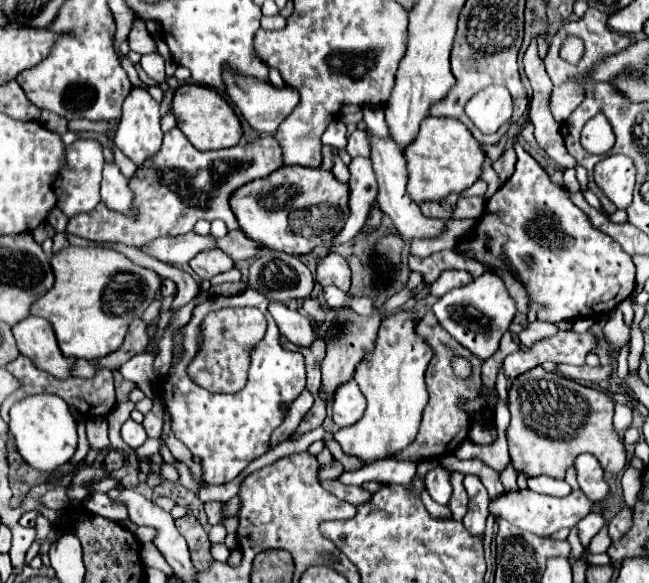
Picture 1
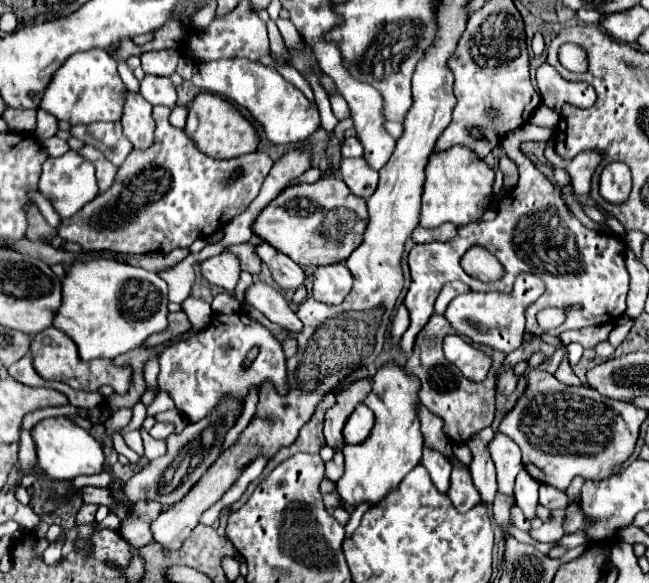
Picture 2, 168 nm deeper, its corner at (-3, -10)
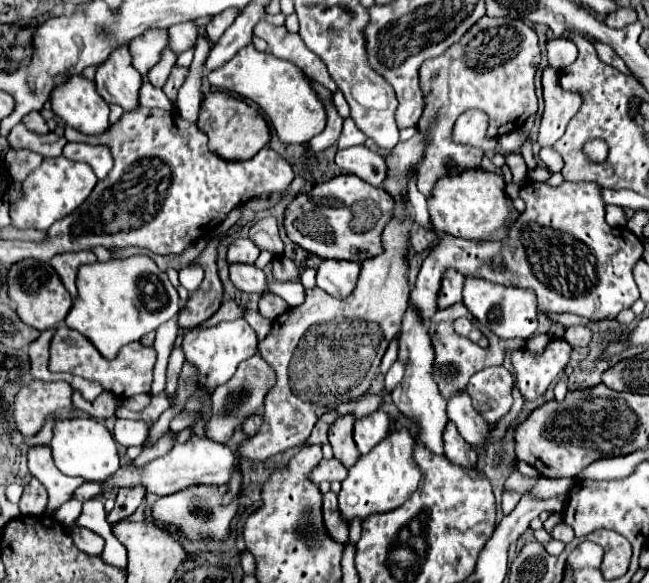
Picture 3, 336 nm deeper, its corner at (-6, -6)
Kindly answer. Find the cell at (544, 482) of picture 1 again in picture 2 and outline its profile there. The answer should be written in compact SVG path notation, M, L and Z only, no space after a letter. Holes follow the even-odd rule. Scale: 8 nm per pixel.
M541 484L539 486L539 504L549 508L549 510L555 510L555 508L567 508L569 500L567 500L565 492L561 492L557 488L551 488L547 484Z

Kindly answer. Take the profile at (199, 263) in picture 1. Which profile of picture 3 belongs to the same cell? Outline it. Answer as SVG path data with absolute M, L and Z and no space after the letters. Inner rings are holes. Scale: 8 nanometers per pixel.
M238 236L228 246L228 262L256 262L260 250L248 236Z

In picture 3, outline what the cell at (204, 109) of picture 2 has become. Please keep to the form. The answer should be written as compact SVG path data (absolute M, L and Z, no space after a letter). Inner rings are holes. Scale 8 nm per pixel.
M220 90L204 96L198 128L208 134L210 150L214 150L218 156L226 160L250 160L270 142L270 128L262 118L262 114L244 100L234 98Z

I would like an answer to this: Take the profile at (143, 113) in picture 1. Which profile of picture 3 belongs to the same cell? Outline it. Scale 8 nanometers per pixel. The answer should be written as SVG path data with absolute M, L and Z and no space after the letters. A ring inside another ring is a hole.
M128 46L112 50L108 60L96 68L96 88L108 104L120 104L124 110L138 108L140 86L142 76L132 66Z

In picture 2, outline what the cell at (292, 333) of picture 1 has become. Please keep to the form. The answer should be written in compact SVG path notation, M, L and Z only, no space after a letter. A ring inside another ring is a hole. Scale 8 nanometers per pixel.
M257 282L249 288L247 302L251 306L255 306L267 320L271 320L275 324L281 324L287 332L299 334L303 330L301 320L289 308L289 302L285 300L285 296L275 288L271 288L263 282Z

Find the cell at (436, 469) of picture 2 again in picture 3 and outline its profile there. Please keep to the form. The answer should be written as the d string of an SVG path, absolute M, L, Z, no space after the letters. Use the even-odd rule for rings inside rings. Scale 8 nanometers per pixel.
M408 304L404 322L402 322L402 334L400 334L400 348L398 348L398 360L404 364L404 380L402 384L392 392L392 400L398 406L400 412L410 414L414 420L418 420L420 426L420 440L430 448L432 452L442 454L442 428L446 426L446 400L442 398L438 384L434 380L434 348L428 334L428 322L422 318L422 314L414 308L414 304Z

